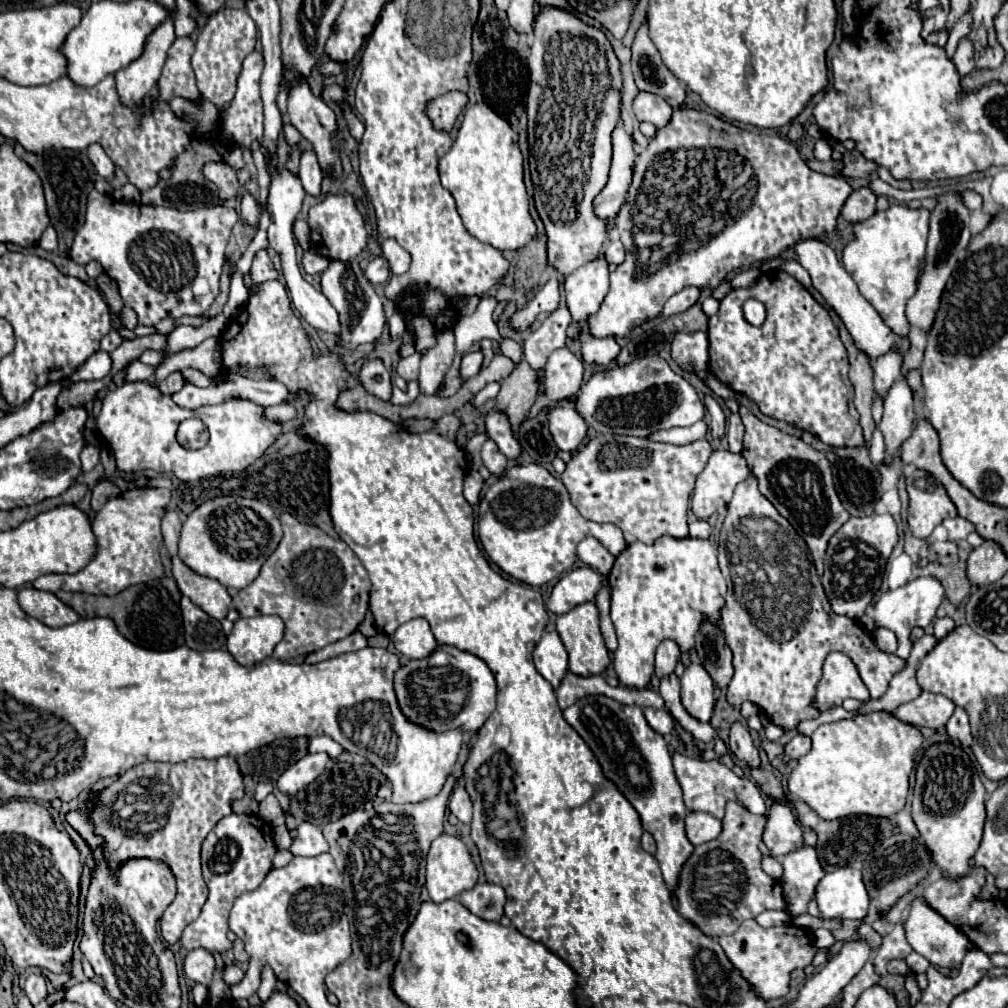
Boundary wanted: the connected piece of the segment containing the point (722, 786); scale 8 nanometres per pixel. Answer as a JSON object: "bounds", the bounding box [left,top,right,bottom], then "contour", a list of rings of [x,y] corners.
{"bounds":[673,754,767,818],"contour":[[[675,754],[673,756],[673,768],[677,770],[675,776],[677,776],[677,780],[679,780],[681,788],[683,788],[685,806],[689,810],[693,810],[693,812],[703,810],[703,812],[709,812],[709,814],[713,814],[717,818],[723,818],[727,800],[733,800],[733,802],[741,804],[743,808],[747,808],[751,814],[761,814],[761,816],[767,814],[767,806],[765,806],[765,800],[763,800],[757,784],[751,782],[749,778],[735,776],[727,766],[719,764],[717,760],[703,762],[703,760],[691,758],[691,756]]]}

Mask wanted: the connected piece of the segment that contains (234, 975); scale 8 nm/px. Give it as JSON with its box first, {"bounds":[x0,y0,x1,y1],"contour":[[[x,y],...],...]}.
{"bounds":[223,966,245,986],"contour":[[[225,966],[225,970],[223,970],[223,980],[225,980],[229,986],[239,984],[239,982],[243,980],[243,976],[245,976],[245,972],[243,972],[239,966]]]}

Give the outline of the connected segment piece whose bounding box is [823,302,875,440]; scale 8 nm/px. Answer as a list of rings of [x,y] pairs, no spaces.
[[[825,302],[823,306],[829,310],[829,314],[831,314],[835,326],[837,326],[839,332],[841,332],[841,340],[843,340],[847,352],[849,352],[849,362],[851,362],[849,380],[851,380],[851,384],[853,384],[853,388],[855,388],[855,408],[857,408],[857,412],[859,412],[859,416],[861,416],[863,434],[865,434],[867,440],[871,440],[871,434],[873,434],[873,430],[875,430],[875,422],[873,422],[873,418],[871,418],[871,402],[873,402],[873,396],[875,396],[871,360],[869,360],[869,356],[867,356],[863,350],[859,350],[859,348],[855,346],[851,334],[847,332],[847,328],[845,328],[843,320],[837,316],[837,312],[835,312],[827,302]]]

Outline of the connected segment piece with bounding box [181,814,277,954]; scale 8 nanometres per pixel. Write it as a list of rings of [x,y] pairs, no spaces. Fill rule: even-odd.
[[[229,814],[225,816],[209,834],[209,838],[205,840],[203,852],[201,852],[201,862],[203,862],[203,876],[207,878],[207,886],[209,886],[209,898],[199,914],[197,920],[193,920],[183,936],[181,936],[181,944],[187,950],[195,950],[195,948],[205,948],[209,952],[219,952],[223,954],[225,950],[229,950],[233,944],[227,938],[229,932],[229,912],[233,902],[245,894],[247,890],[255,890],[263,878],[267,876],[267,872],[271,870],[271,860],[275,856],[277,848],[273,842],[273,830],[269,828],[267,822],[263,822],[261,818],[255,816],[247,816],[247,814]],[[227,854],[227,872],[217,872],[215,868],[221,862],[221,856]]]

